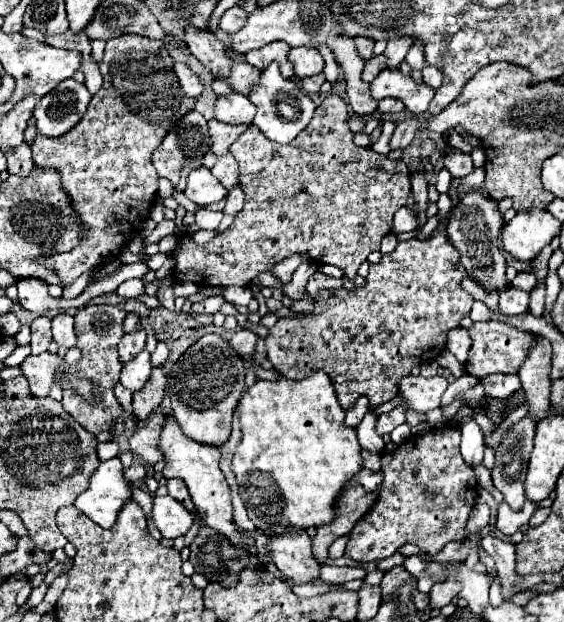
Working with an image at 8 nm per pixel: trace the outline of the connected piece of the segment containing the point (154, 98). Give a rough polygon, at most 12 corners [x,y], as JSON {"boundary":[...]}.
{"boundary":[[109,39],[103,87],[37,135],[83,223],[37,263],[63,287],[117,257],[155,201],[151,163],[195,109],[163,41]]}

